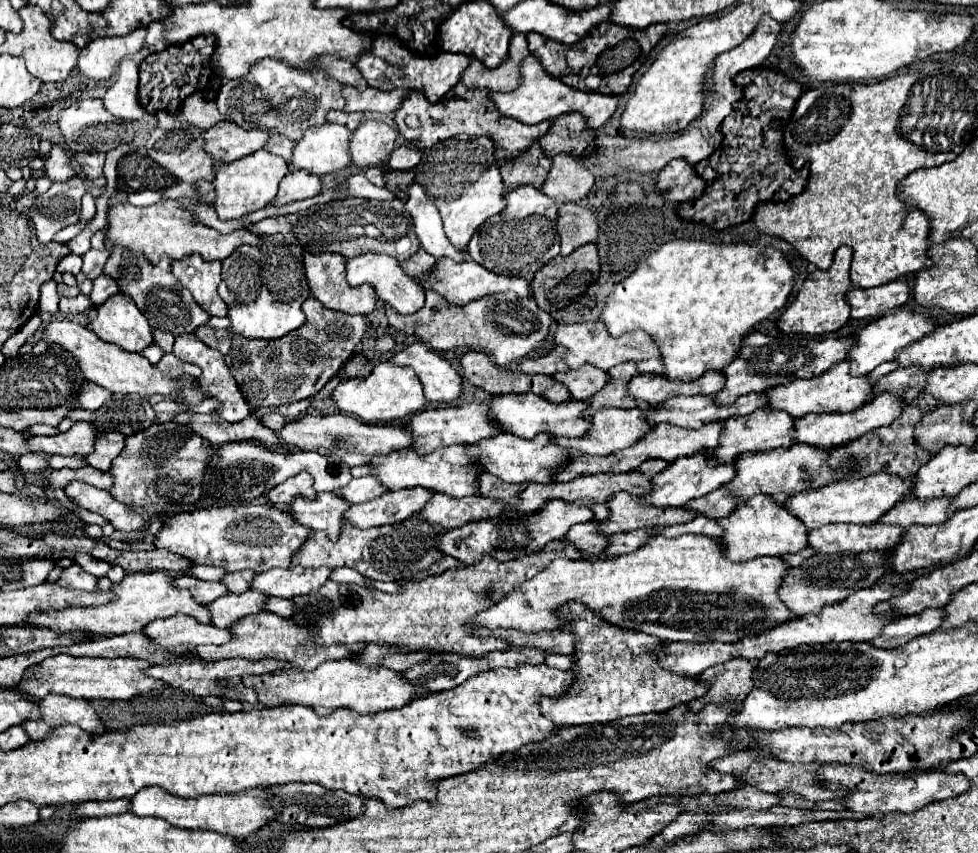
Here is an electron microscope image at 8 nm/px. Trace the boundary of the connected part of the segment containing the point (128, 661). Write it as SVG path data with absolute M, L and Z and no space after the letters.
M56 655L48 657L42 663L30 667L20 683L14 687L30 699L42 699L48 693L62 693L74 699L130 699L140 693L148 693L154 689L164 689L164 683L158 683L148 673L146 659L118 657L118 659L92 659L92 657L70 657Z

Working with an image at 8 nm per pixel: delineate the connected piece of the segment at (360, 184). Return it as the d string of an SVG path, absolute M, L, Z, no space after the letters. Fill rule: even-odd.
M356 173L348 179L346 195L336 197L336 199L344 199L344 197L362 197L362 199L372 199L372 201L392 201L392 199L396 199L390 191L384 191L384 187L374 187L372 183L368 183L364 173Z

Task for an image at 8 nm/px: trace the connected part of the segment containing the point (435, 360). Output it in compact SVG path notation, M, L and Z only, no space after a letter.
M412 343L410 347L394 353L390 361L416 371L424 385L424 397L430 403L450 403L462 393L462 379L456 369L424 343Z

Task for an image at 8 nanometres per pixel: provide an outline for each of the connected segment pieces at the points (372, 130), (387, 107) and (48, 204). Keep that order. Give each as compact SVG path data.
M364 121L350 135L350 165L364 169L384 163L394 151L398 133L380 121Z
M346 85L342 89L342 97L346 99L346 113L394 113L398 109L398 103L402 103L402 95L406 95L406 89L392 89L392 91L380 91L374 87L368 87L364 91L358 91L356 87Z
M72 177L66 183L52 183L52 187L34 201L28 217L42 243L50 243L56 231L78 221L80 199L84 193L84 179Z

